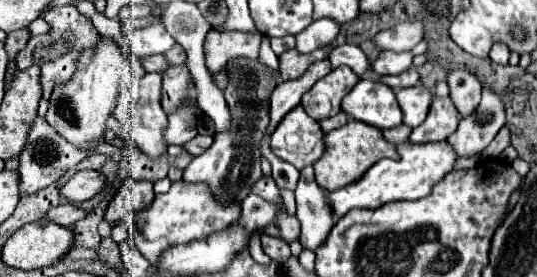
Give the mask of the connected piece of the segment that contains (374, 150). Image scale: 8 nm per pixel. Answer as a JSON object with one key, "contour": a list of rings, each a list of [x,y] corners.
{"contour":[[[350,119],[344,127],[338,127],[338,129],[326,133],[324,143],[326,143],[326,151],[324,151],[322,159],[314,163],[314,171],[316,171],[318,185],[328,191],[344,187],[344,185],[360,179],[376,161],[380,161],[384,157],[388,157],[388,159],[398,157],[396,145],[386,141],[378,127],[372,127],[368,123],[360,123],[356,119]]]}

